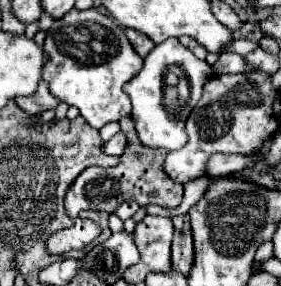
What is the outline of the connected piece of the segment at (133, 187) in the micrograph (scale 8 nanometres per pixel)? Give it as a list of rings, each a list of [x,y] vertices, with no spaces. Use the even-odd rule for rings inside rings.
[[[131,117],[121,119],[119,125],[121,125],[121,133],[127,137],[127,147],[125,147],[125,153],[119,157],[119,165],[115,165],[111,169],[87,167],[75,179],[75,183],[69,187],[67,197],[65,197],[65,209],[67,209],[69,217],[75,219],[81,209],[113,213],[123,201],[137,201],[139,205],[155,203],[155,205],[161,205],[167,209],[179,207],[179,203],[183,199],[183,185],[171,181],[169,175],[163,171],[167,151],[143,147],[135,135]]]

